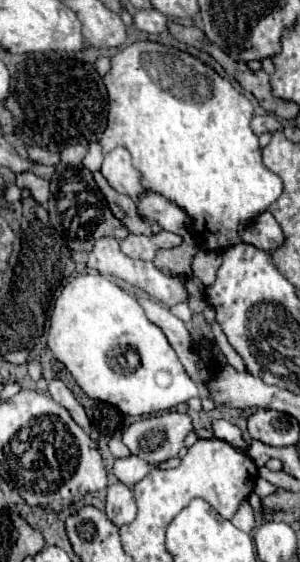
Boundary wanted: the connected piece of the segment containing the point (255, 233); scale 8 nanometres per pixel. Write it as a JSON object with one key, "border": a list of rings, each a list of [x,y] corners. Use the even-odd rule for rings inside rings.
{"border":[[[264,211],[262,215],[258,215],[254,219],[254,223],[250,223],[248,227],[244,227],[240,231],[240,239],[244,243],[250,243],[262,251],[272,253],[278,245],[282,245],[284,235],[280,225],[276,223],[276,219],[272,217],[270,211]]]}

